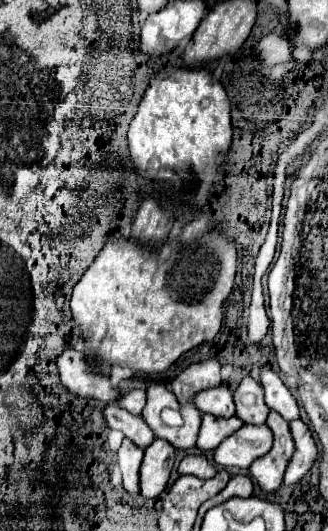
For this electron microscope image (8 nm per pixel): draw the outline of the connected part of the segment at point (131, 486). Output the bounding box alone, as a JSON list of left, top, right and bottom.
[118,439,144,495]

